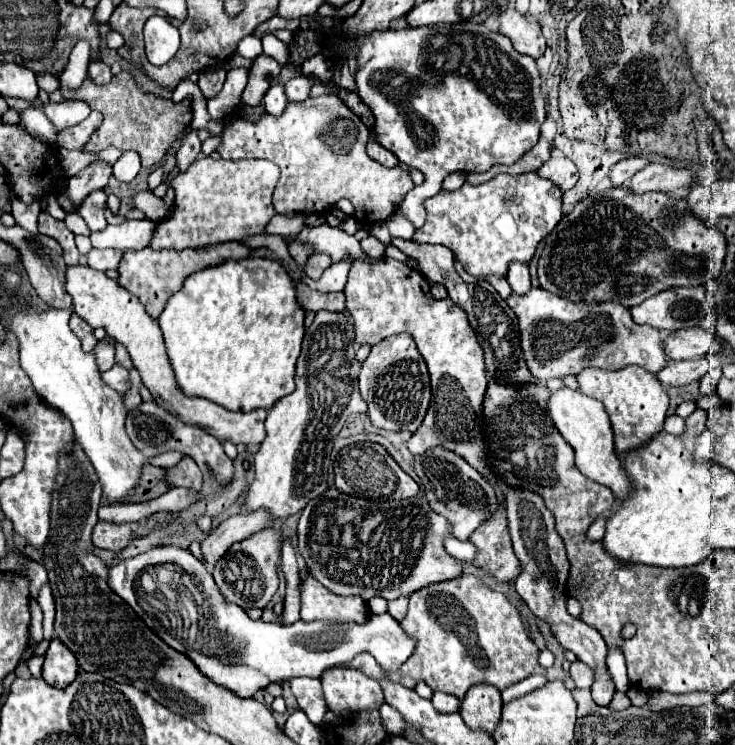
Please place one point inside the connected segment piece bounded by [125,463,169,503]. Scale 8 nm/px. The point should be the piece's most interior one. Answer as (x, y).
(152, 484)

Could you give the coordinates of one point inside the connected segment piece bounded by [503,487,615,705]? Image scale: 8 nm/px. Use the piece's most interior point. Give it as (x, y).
(541, 584)

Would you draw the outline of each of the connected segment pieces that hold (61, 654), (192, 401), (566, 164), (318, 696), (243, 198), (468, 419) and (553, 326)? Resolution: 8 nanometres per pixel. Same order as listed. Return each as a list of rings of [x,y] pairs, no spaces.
[[[53,639],[45,653],[43,679],[53,687],[65,689],[77,677],[77,669],[75,655],[59,639]]]
[[[77,265],[77,267],[67,267],[65,271],[65,285],[67,293],[73,299],[73,311],[85,319],[93,329],[103,327],[109,337],[117,339],[121,345],[127,347],[135,369],[141,373],[143,385],[151,391],[155,403],[181,419],[183,423],[201,427],[205,431],[211,431],[209,435],[219,437],[221,441],[233,441],[235,445],[259,445],[265,439],[265,409],[255,409],[251,413],[243,411],[229,411],[213,401],[207,401],[203,397],[187,397],[183,391],[179,391],[179,385],[175,383],[175,375],[171,375],[171,365],[167,363],[167,351],[163,351],[163,333],[159,331],[157,321],[153,321],[141,301],[119,287],[117,281],[109,279],[105,273],[99,273],[91,267]]]
[[[551,157],[539,171],[537,175],[553,181],[561,191],[571,189],[577,179],[579,179],[579,171],[575,167],[575,163],[567,157]]]
[[[297,677],[297,679],[291,679],[289,683],[291,683],[291,691],[299,701],[301,711],[311,719],[313,725],[321,725],[327,713],[327,703],[323,703],[321,679]]]
[[[203,157],[173,179],[175,203],[169,219],[161,221],[151,241],[153,249],[205,247],[223,241],[239,241],[247,235],[263,233],[271,217],[277,215],[271,193],[279,179],[279,167],[263,159],[225,161]]]
[[[387,257],[377,261],[355,259],[343,293],[359,345],[377,345],[391,335],[409,333],[429,367],[433,399],[421,427],[407,441],[407,449],[419,455],[441,445],[461,455],[485,479],[499,487],[495,475],[487,469],[483,441],[483,395],[487,389],[483,349],[469,325],[467,313],[449,297],[435,299],[429,281],[419,271]]]
[[[531,287],[525,295],[511,293],[507,305],[519,319],[519,339],[525,363],[539,381],[579,375],[579,371],[587,367],[623,369],[639,365],[649,373],[657,373],[667,365],[659,329],[637,325],[631,319],[631,311],[619,303],[575,303],[551,295],[541,287]]]

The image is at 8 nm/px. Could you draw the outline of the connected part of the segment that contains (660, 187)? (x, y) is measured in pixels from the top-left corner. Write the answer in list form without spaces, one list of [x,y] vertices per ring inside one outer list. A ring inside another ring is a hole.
[[[653,163],[639,171],[633,179],[627,181],[627,187],[633,193],[647,193],[647,191],[675,191],[681,187],[691,187],[695,181],[693,171],[689,169],[679,169],[671,165],[661,165]]]

